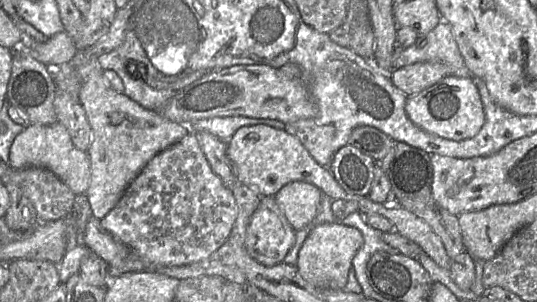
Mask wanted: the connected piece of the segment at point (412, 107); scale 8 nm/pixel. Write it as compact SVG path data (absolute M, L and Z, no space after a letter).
M449 75L422 91L408 96L405 111L419 128L450 140L464 140L475 136L485 122L483 104L472 76Z

